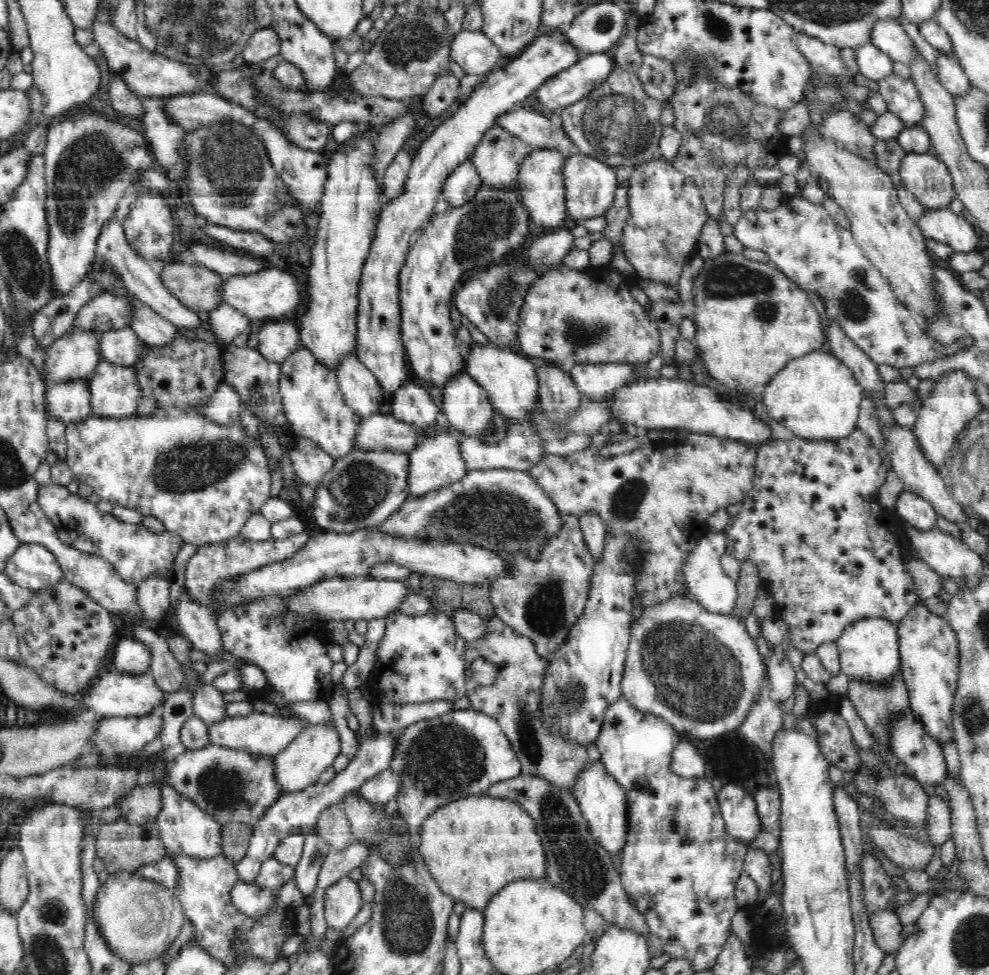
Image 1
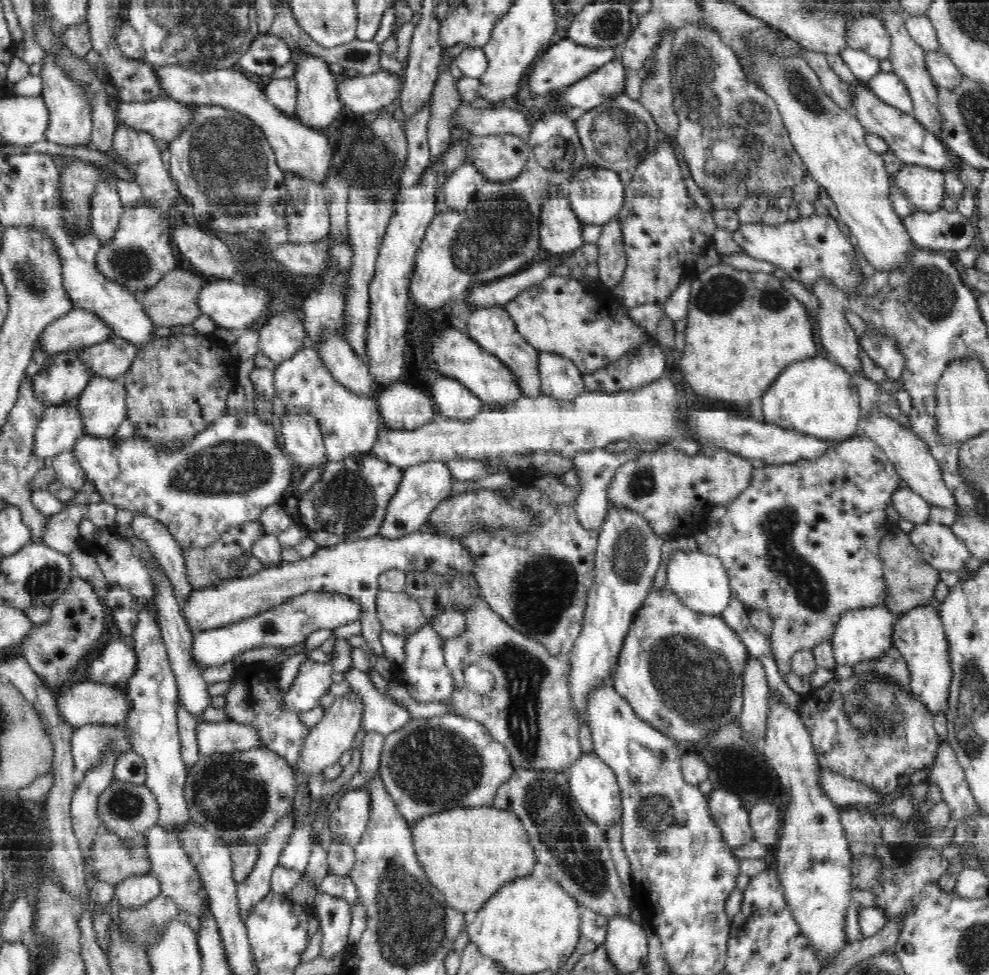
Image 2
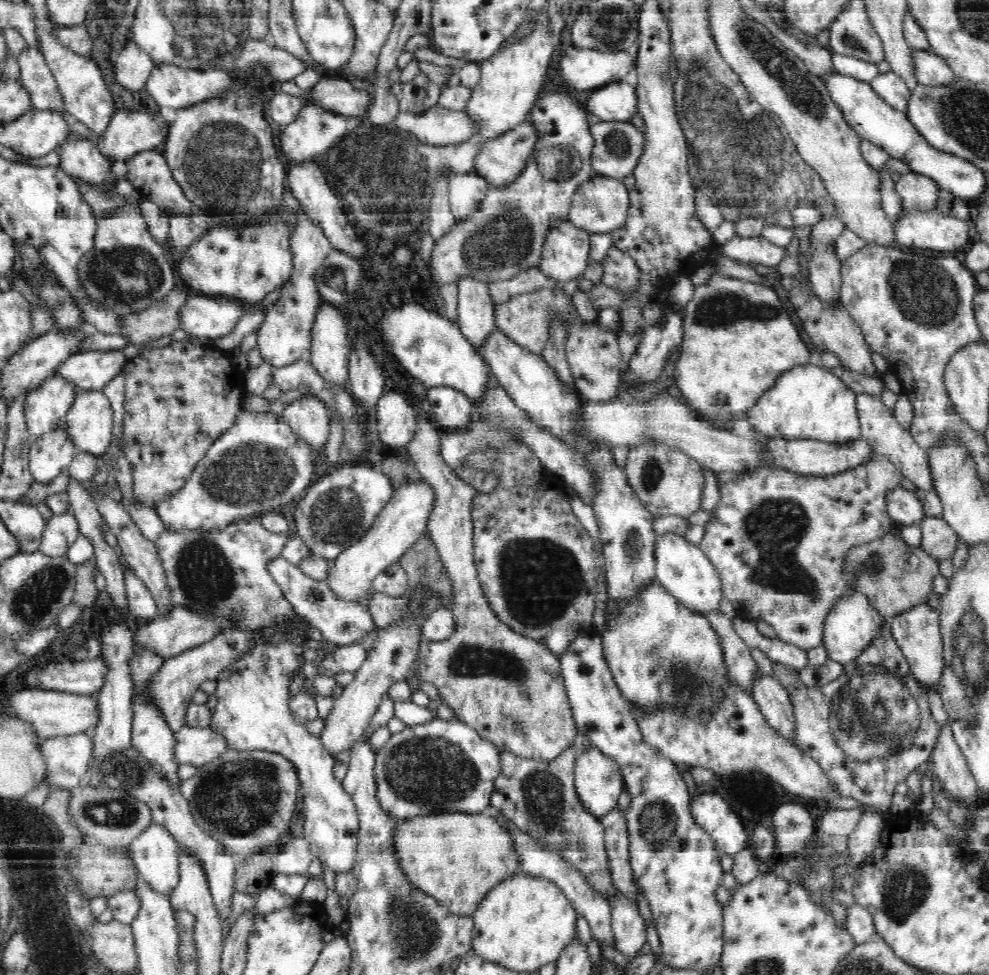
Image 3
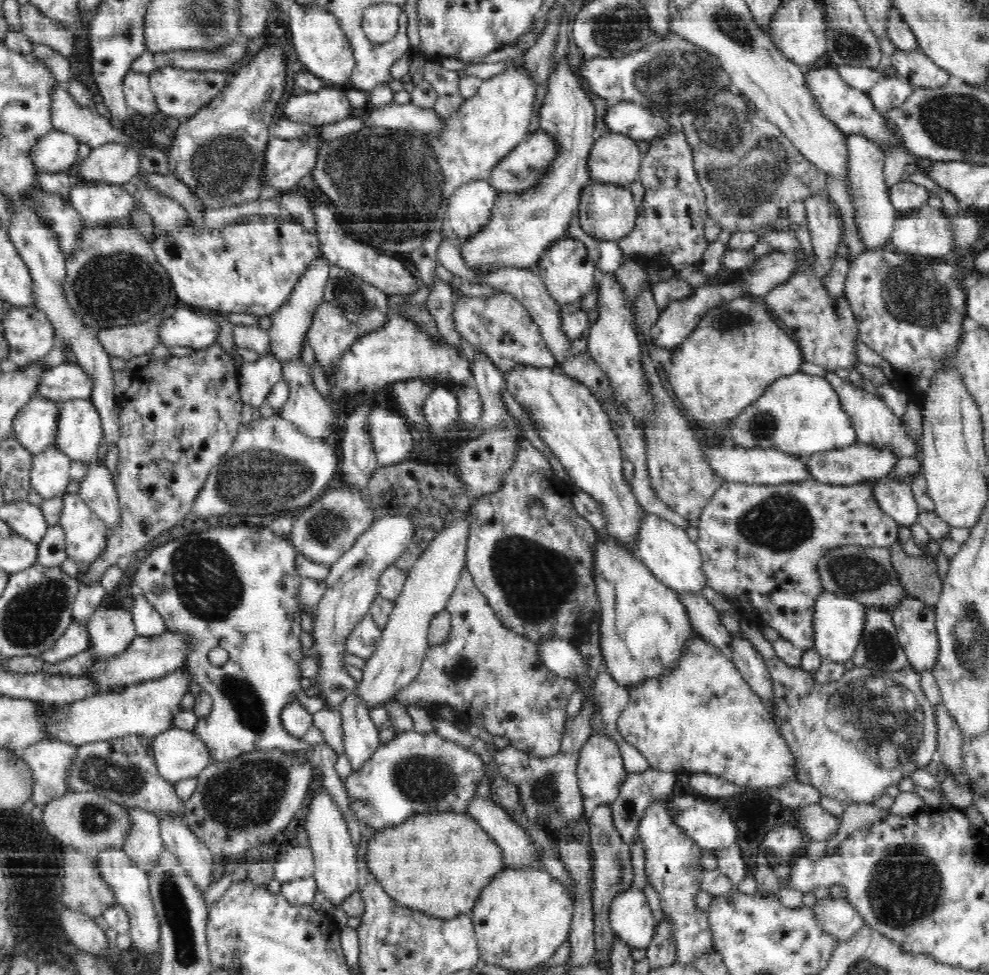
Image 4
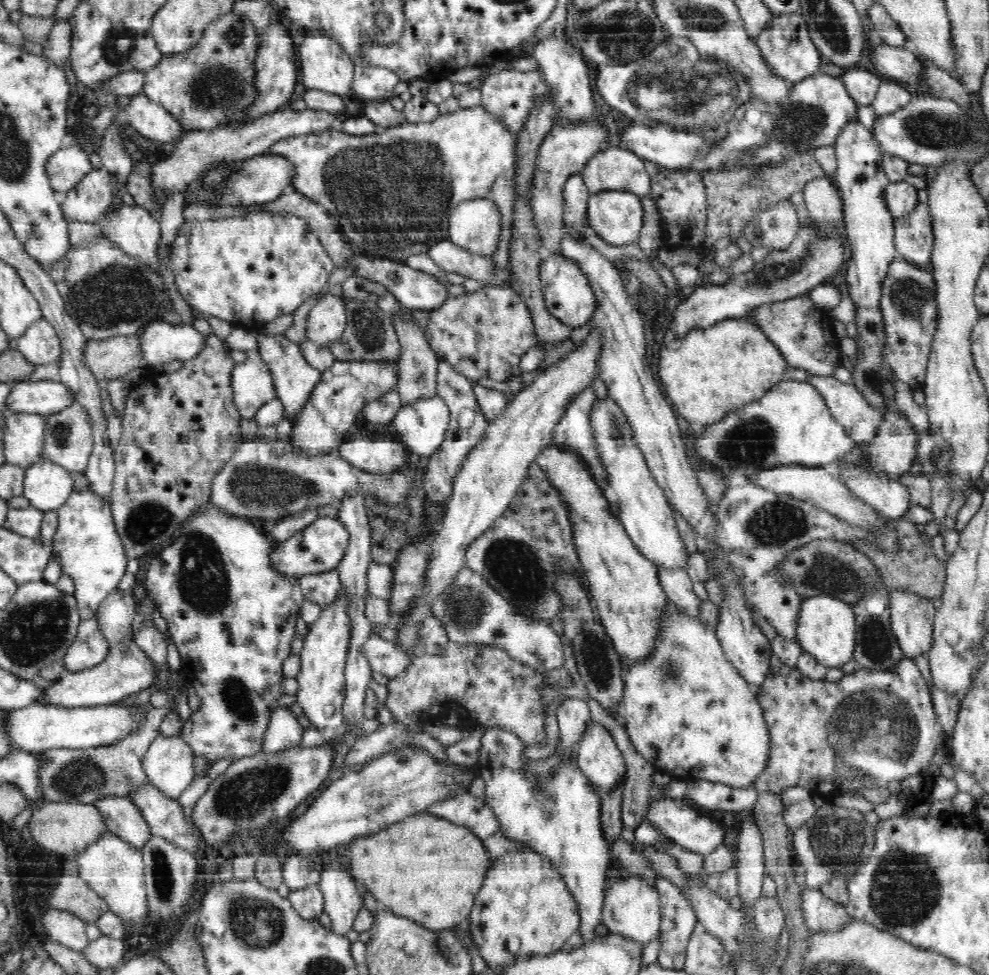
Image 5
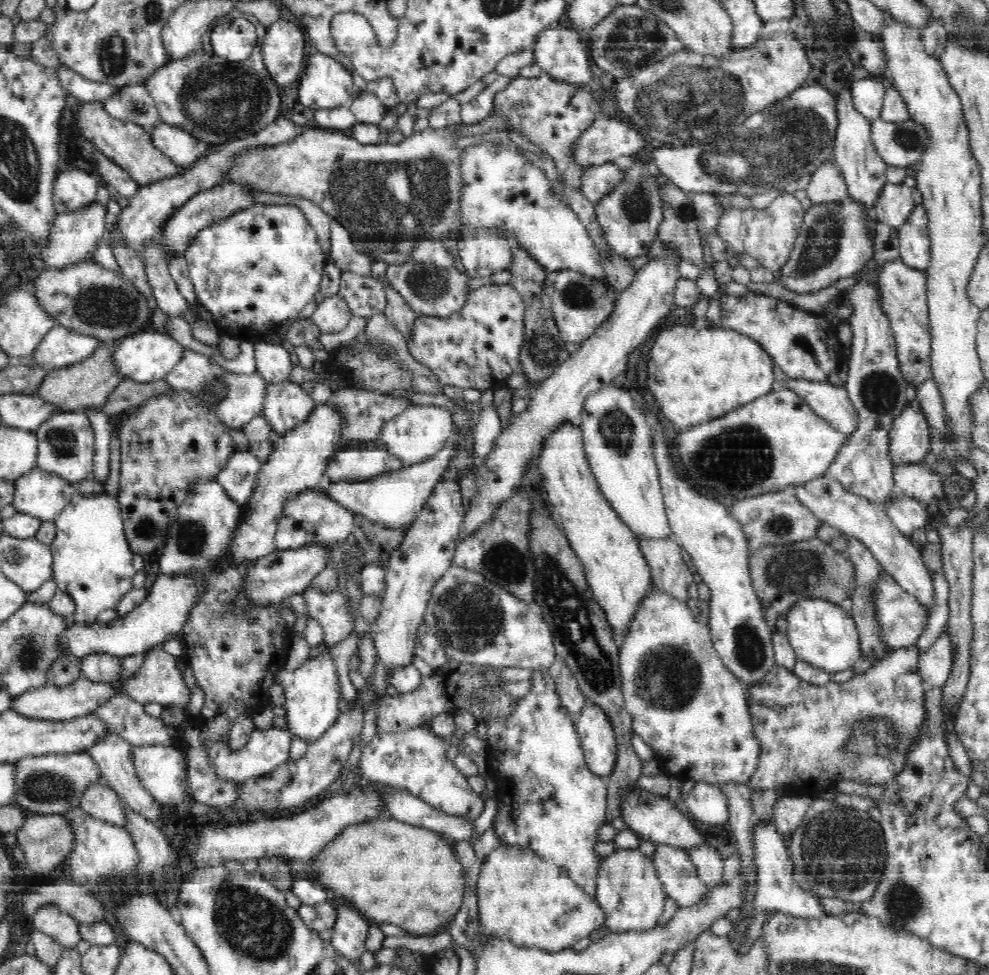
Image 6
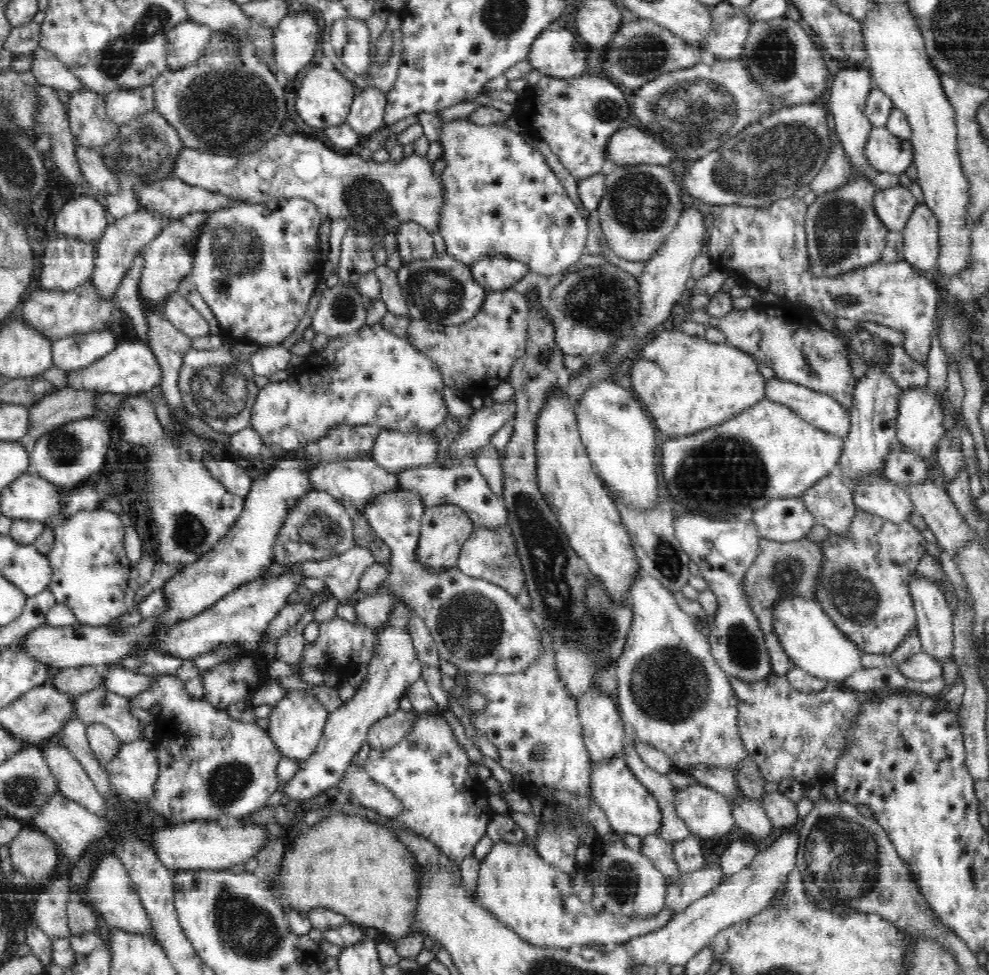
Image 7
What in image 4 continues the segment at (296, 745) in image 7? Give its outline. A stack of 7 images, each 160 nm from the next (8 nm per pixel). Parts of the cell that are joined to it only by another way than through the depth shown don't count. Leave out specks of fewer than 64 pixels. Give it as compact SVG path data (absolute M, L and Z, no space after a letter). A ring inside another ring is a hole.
M384 515L378 522L372 523L367 532L346 550L336 564L329 566L330 572L325 582L327 590L316 609L316 626L314 626L314 644L318 656L322 658L318 688L322 696L328 700L328 708L338 708L356 688L352 676L344 670L344 638L352 634L352 630L360 624L362 617L369 612L374 600L379 595L380 575L388 566L394 565L403 556L407 547L413 542L417 532L413 518L408 515Z

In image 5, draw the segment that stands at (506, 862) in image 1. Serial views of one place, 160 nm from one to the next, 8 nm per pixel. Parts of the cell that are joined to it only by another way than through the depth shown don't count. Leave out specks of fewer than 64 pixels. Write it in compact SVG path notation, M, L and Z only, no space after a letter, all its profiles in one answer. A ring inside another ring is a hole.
M427 812L352 841L352 848L346 852L348 866L352 860L352 876L370 888L372 896L388 908L387 912L414 921L431 932L450 929L468 920L474 898L492 863L482 839Z

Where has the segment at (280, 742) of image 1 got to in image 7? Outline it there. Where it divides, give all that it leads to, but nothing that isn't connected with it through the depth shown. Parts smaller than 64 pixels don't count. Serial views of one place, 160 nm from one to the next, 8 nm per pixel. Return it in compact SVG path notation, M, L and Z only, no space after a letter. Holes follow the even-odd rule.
M146 739L121 743L114 758L101 764L101 770L105 772L107 782L118 795L126 794L136 802L142 801L142 798L150 798L151 792L154 791L155 780L159 776L158 753Z

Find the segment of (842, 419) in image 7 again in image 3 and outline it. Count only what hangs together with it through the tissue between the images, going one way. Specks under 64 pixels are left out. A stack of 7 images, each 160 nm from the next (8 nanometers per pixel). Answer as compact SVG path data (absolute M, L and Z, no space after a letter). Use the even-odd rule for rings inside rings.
M856 393L855 404L858 409L861 438L869 442L869 445L873 447L873 452L889 458L890 462L893 462L902 471L903 476L906 476L920 490L934 491L930 469L927 468L927 451L918 446L909 429L905 429L897 421L893 411L890 411L880 398L866 393Z

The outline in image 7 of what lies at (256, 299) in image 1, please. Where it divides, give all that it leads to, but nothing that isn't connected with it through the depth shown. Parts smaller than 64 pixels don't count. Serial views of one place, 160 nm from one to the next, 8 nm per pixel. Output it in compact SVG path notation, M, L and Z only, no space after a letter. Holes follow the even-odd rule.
M136 338L134 341L118 343L106 356L96 362L76 370L66 370L69 388L77 392L102 393L146 393L154 386L160 385L162 367L154 351L146 345L146 341Z

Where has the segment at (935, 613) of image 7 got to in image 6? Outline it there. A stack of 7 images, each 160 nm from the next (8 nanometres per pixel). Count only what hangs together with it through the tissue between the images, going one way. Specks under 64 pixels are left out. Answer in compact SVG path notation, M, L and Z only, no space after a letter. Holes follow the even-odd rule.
M825 475L788 489L793 489L798 500L813 511L821 522L862 542L872 552L882 570L889 572L898 585L926 608L927 614L930 614L931 606L935 602L935 592L930 577L932 573L925 568L921 550L918 550L912 541L899 532L895 524L890 521L885 505L873 503L863 496L848 492L842 483L836 479L829 480Z

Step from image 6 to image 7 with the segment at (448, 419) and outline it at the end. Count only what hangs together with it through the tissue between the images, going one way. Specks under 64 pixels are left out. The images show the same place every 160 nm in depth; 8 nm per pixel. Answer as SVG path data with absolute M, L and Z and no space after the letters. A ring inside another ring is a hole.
M382 432L377 436L370 456L388 472L399 473L403 470L422 465L434 465L436 434L403 434L403 432Z

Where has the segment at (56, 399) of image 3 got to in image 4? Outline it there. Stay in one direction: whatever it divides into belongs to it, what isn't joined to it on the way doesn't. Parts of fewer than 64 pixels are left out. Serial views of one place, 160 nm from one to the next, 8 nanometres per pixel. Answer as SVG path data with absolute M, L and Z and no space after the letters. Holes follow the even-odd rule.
M36 393L14 419L15 440L18 440L18 444L30 452L32 457L37 456L54 444L58 416L58 404L43 400Z

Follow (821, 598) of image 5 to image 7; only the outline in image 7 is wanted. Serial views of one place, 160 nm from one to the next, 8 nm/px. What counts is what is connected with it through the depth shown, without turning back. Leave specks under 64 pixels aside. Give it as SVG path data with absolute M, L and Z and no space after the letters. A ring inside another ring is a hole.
M794 596L778 600L771 608L771 620L773 632L792 667L827 681L829 685L844 682L845 678L863 668L862 652L835 628L834 621L826 616L822 605L815 599Z

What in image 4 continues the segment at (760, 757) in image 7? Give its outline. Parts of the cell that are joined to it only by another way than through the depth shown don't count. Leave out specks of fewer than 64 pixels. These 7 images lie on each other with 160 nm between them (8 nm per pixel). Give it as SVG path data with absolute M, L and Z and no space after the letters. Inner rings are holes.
M740 622L742 624L742 630L749 637L749 641L754 643L754 646L762 654L762 659L765 660L767 670L771 676L771 714L774 717L774 724L778 727L778 734L782 737L783 744L790 747L792 755L794 755L793 763L793 776L795 780L800 781L802 784L809 784L818 791L822 796L828 796L828 798L836 798L841 804L845 806L852 805L853 803L868 802L871 804L877 797L881 797L884 790L888 786L898 785L898 782L906 776L910 776L916 769L926 767L930 760L932 760L932 754L937 750L937 724L936 724L936 711L930 705L928 699L922 691L920 686L920 675L918 671L914 671L912 667L904 667L901 670L894 670L890 673L875 672L864 667L854 667L852 670L846 671L842 678L837 681L830 682L830 684L818 684L812 677L812 674L805 672L799 667L787 666L777 655L775 647L772 642L768 641L764 637L764 633L759 627L755 625L746 624L746 622Z

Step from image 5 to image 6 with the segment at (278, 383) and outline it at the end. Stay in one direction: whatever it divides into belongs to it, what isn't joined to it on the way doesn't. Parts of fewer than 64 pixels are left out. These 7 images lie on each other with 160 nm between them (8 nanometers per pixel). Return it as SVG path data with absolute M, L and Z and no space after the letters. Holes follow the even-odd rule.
M254 340L255 366L257 371L270 384L288 381L294 365L290 353L281 343L268 340Z

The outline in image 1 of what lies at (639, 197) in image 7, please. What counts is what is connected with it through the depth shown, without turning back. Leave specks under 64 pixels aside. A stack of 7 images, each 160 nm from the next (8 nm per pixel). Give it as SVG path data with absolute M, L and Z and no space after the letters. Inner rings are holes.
M574 151L570 158L566 159L563 166L563 178L566 206L574 221L601 217L613 205L617 190L620 188L614 168L578 151Z

